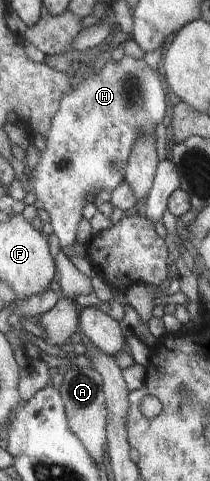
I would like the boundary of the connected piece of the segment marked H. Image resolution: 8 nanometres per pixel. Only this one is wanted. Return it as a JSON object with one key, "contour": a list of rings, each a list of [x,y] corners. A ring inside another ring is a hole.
{"contour":[[[124,56],[120,62],[112,62],[110,59],[104,64],[104,67],[98,74],[95,74],[91,70],[83,70],[82,72],[79,72],[77,80],[77,85],[72,87],[69,92],[62,94],[62,97],[59,99],[58,110],[55,111],[55,114],[51,119],[51,128],[46,136],[46,148],[42,150],[40,161],[36,164],[36,168],[28,172],[28,181],[30,184],[28,189],[32,189],[34,196],[36,196],[36,201],[40,202],[40,204],[44,206],[44,210],[50,215],[50,223],[54,229],[53,234],[58,237],[62,249],[65,247],[72,247],[77,242],[77,229],[80,221],[83,219],[83,209],[89,202],[89,199],[93,195],[97,196],[103,190],[114,191],[124,181],[123,175],[125,174],[127,161],[138,140],[142,136],[146,139],[156,140],[156,128],[158,128],[160,124],[163,124],[164,117],[166,116],[166,92],[164,92],[164,88],[162,88],[163,84],[160,81],[160,78],[154,73],[154,70],[149,68],[148,64],[146,64],[143,59],[134,60],[134,58],[130,58],[130,56]]]}

